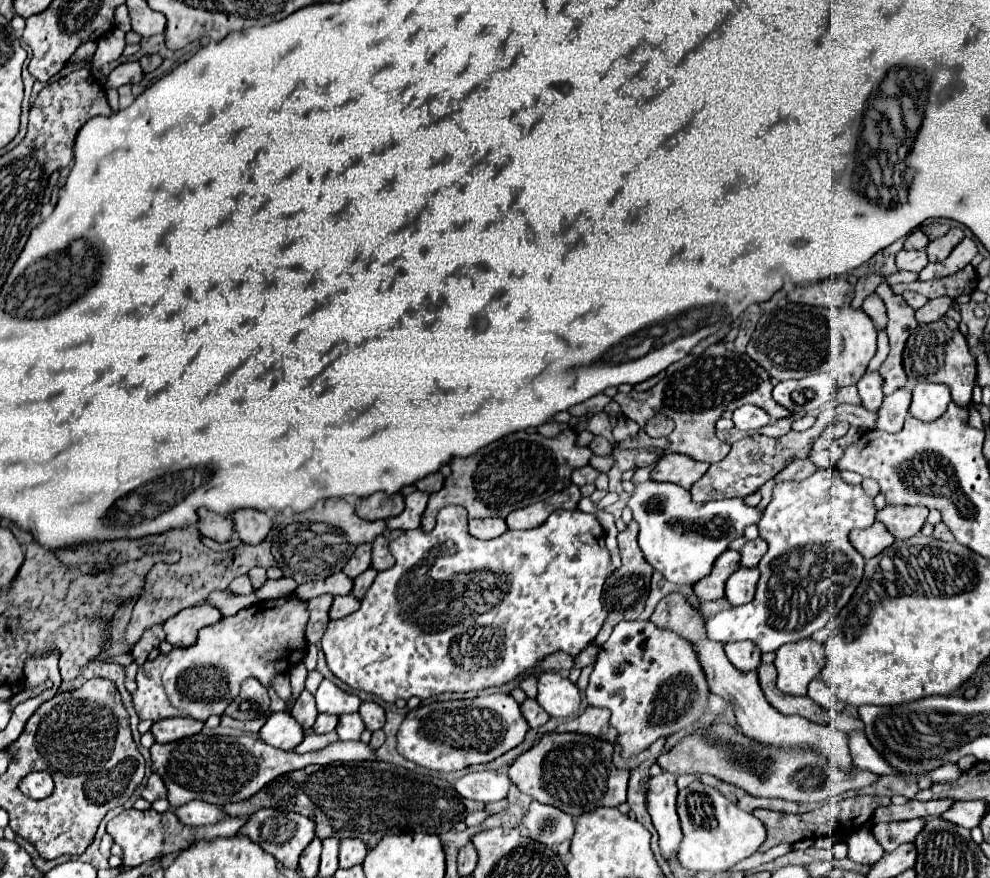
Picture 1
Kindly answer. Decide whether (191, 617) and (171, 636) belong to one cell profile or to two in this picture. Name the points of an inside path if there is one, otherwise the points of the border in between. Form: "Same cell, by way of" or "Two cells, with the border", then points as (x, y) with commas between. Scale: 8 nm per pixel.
Same cell, by way of (179, 626)

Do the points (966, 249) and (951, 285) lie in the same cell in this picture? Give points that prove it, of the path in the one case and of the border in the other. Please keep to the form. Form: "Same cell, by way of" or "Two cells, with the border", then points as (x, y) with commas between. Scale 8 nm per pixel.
Two cells, with the border (919, 279), (923, 281), (928, 281), (935, 280), (936, 278), (945, 278), (946, 276), (951, 276), (952, 274), (959, 272), (968, 264), (971, 264)

